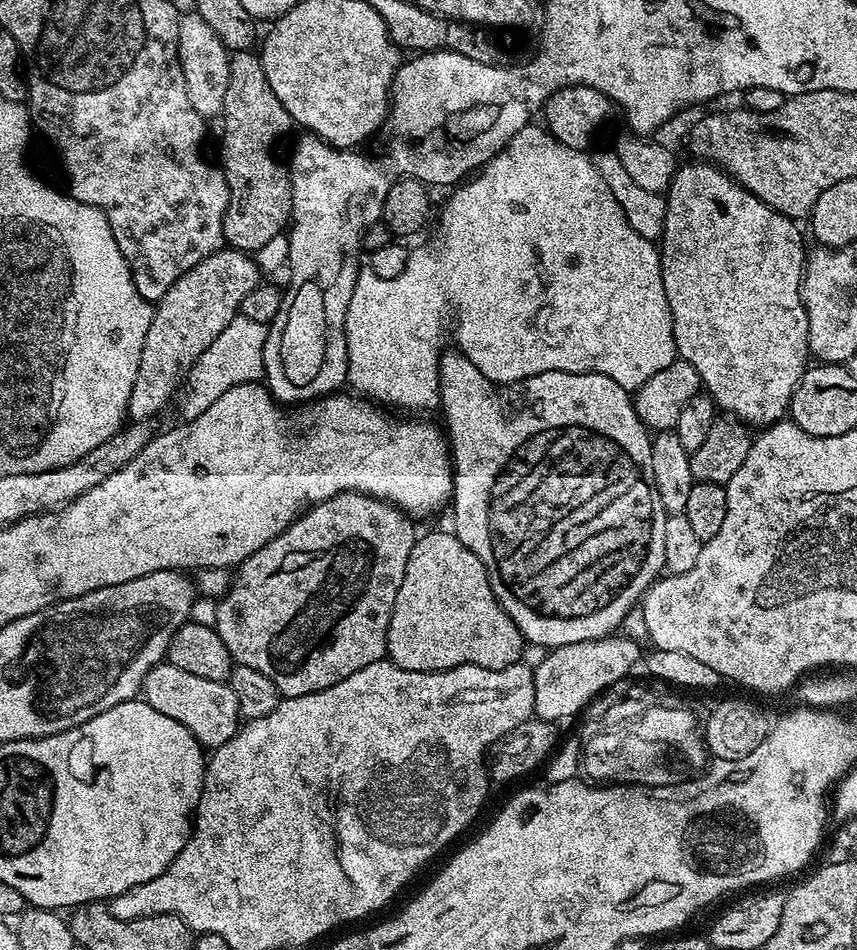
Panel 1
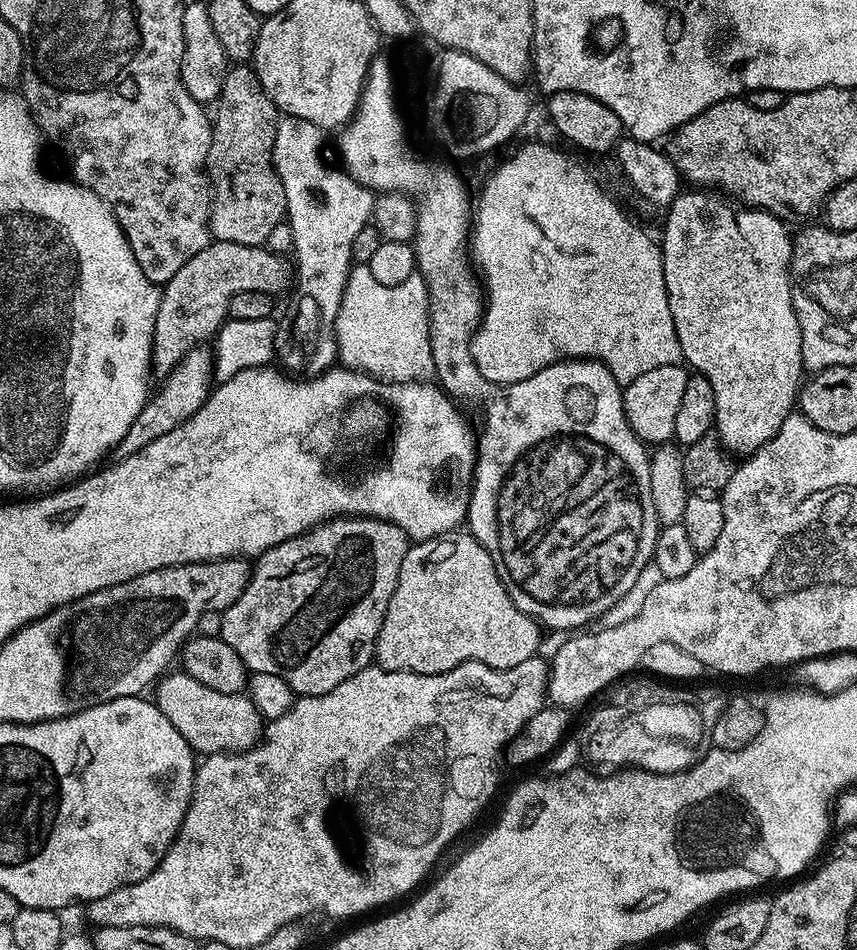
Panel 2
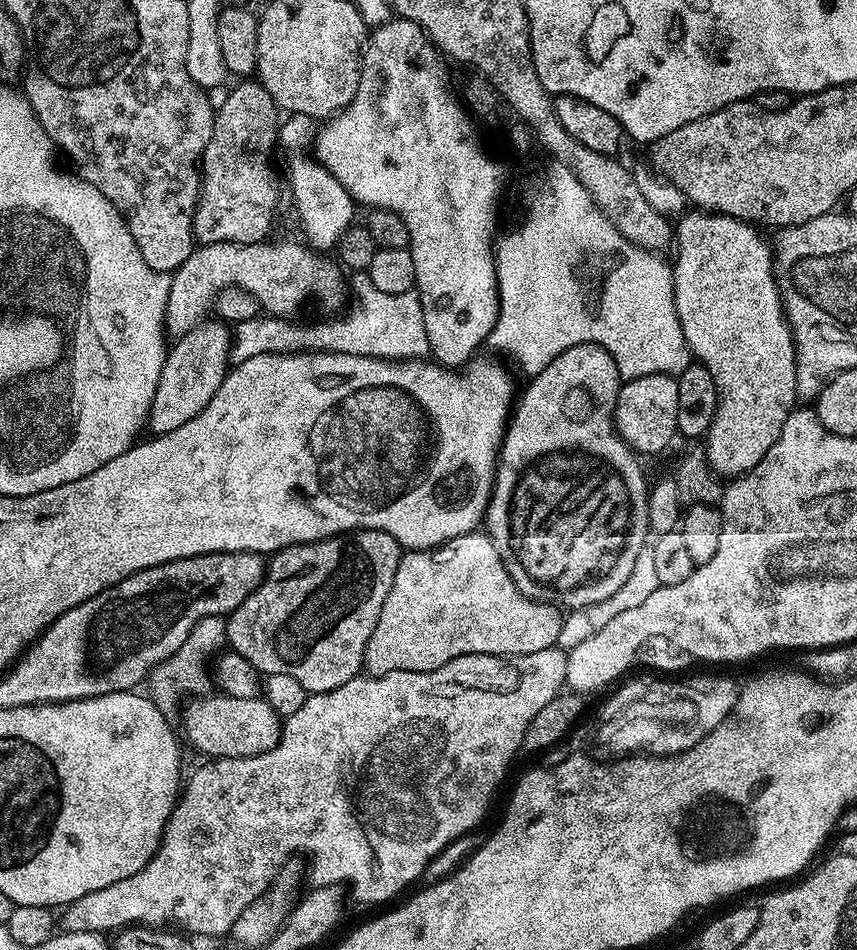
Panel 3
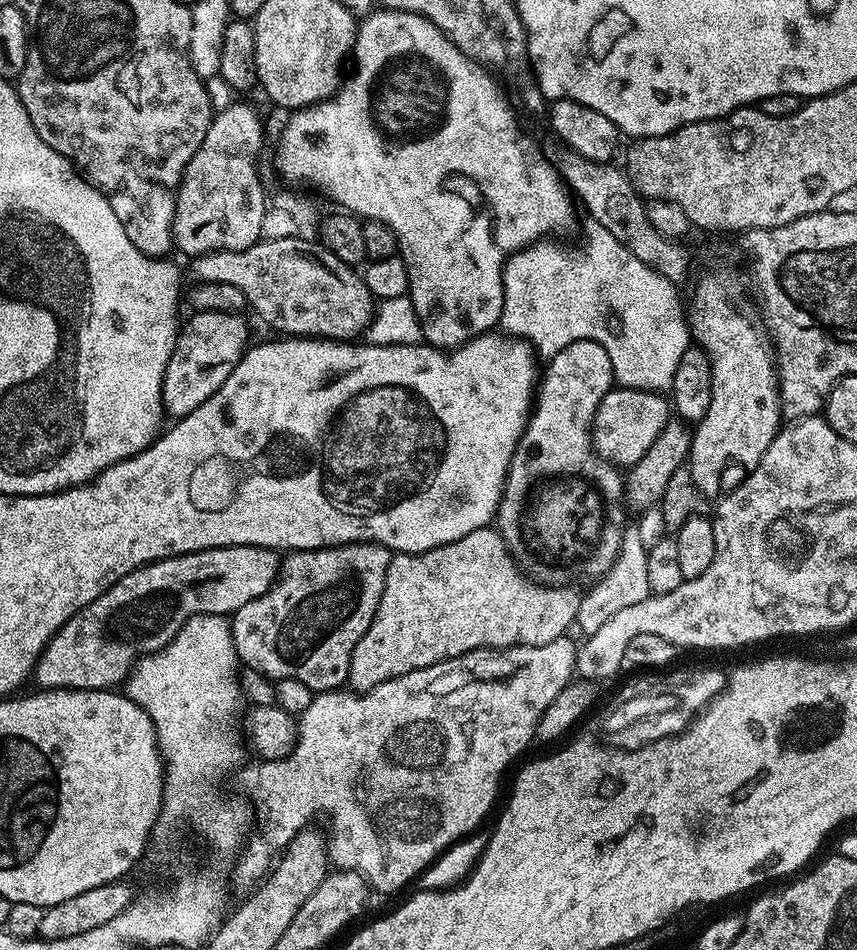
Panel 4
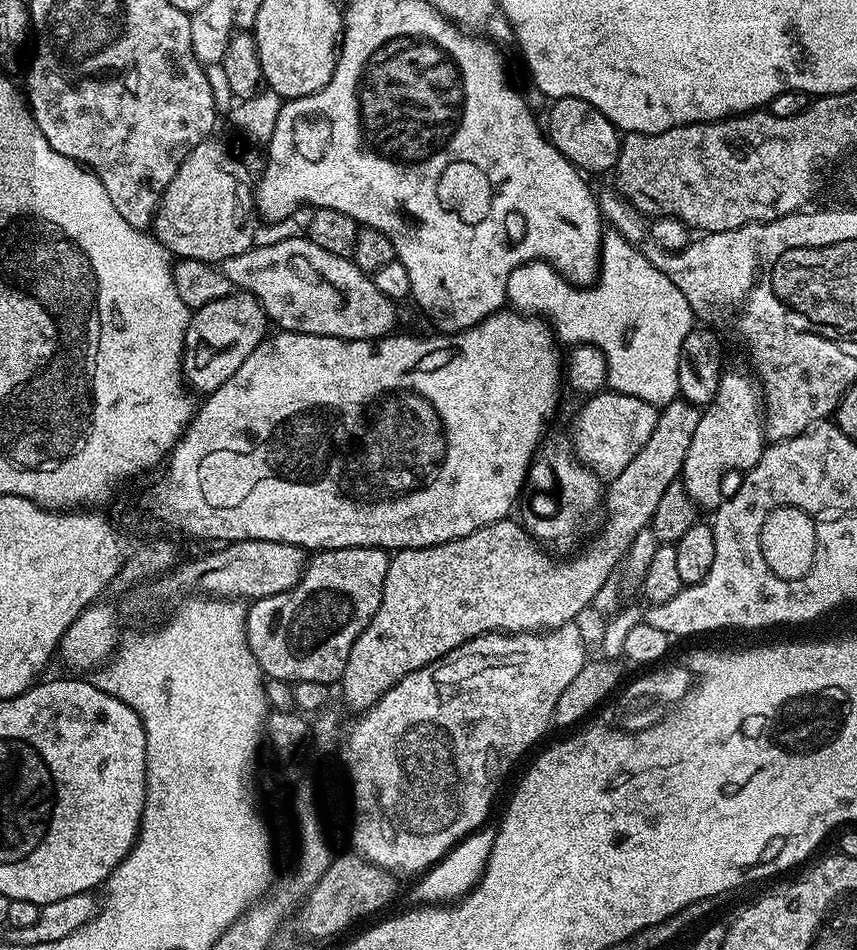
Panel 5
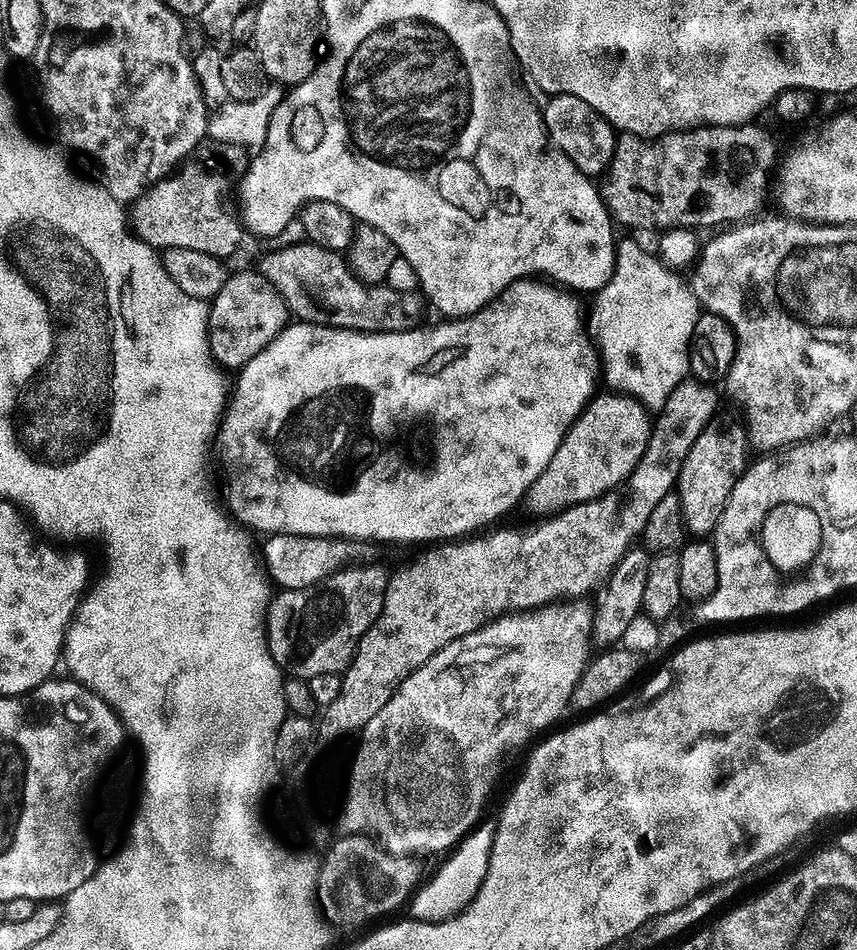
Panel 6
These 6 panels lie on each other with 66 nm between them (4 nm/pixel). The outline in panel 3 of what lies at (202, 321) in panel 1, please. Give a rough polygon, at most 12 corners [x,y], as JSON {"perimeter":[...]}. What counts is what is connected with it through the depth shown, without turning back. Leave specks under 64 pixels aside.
{"perimeter":[[200,244],[171,273],[164,327],[185,336],[224,288],[295,317],[346,280],[311,247]]}

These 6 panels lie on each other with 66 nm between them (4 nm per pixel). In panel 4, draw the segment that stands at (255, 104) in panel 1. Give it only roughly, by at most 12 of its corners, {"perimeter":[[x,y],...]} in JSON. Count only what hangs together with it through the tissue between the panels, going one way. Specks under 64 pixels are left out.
{"perimeter":[[252,104],[212,117],[176,193],[189,258],[260,243],[266,209]]}

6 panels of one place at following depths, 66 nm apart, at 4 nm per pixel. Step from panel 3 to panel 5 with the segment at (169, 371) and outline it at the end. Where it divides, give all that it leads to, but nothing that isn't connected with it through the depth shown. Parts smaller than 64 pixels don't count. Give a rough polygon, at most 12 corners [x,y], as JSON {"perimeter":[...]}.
{"perimeter":[[237,291],[195,309],[182,376],[218,390],[269,331],[262,306]]}

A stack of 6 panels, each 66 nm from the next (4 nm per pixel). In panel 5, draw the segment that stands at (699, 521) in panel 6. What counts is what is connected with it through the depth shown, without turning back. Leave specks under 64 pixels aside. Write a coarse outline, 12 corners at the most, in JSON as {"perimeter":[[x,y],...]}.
{"perimeter":[[725,371],[686,450],[682,483],[719,508],[724,475],[764,453],[762,392]]}

